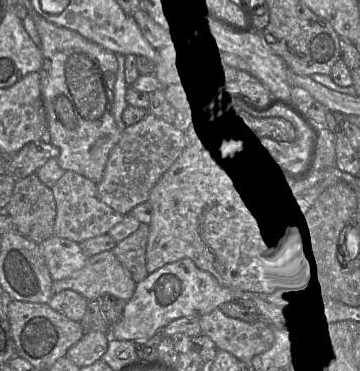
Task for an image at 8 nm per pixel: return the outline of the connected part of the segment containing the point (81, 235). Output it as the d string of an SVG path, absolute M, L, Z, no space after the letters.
M65 171L51 190L57 209L54 235L61 238L81 243L84 240L108 233L125 216L101 200L96 182L79 173Z

